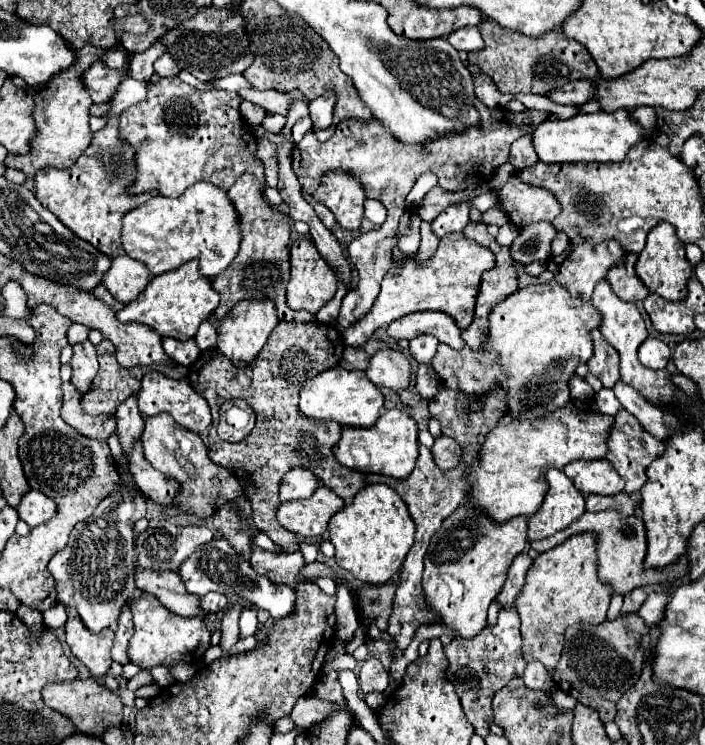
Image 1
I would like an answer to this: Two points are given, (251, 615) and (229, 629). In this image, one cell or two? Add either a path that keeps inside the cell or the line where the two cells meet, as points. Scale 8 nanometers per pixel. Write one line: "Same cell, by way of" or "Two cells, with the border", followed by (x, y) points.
Two cells, with the border (239, 639), (240, 628), (238, 623), (243, 609)

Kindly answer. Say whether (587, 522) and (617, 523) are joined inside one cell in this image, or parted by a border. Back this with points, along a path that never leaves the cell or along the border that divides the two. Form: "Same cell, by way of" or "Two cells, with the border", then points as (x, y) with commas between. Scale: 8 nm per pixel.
Same cell, by way of (601, 520)

